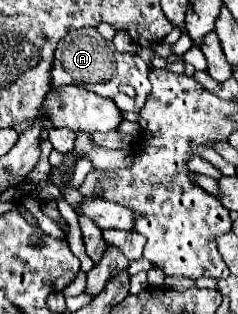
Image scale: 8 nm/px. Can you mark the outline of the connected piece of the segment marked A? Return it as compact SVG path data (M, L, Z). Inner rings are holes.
M78 29L72 33L54 55L54 69L52 69L52 89L60 89L64 85L80 85L96 95L112 99L120 111L140 113L146 97L150 95L150 81L148 81L150 65L144 63L138 55L118 53L112 41L106 41L96 29ZM120 85L130 85L136 89L136 97L128 97L120 91Z

